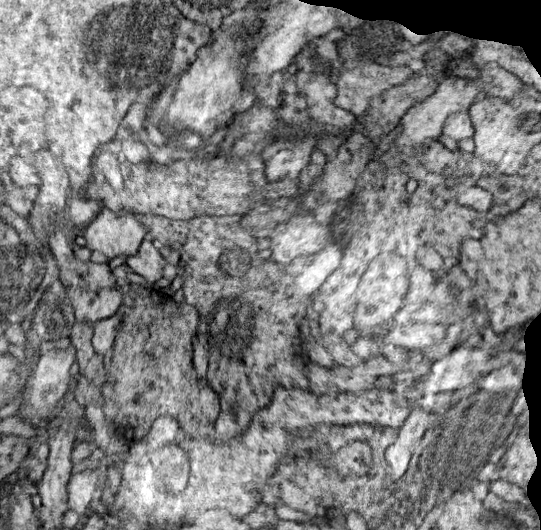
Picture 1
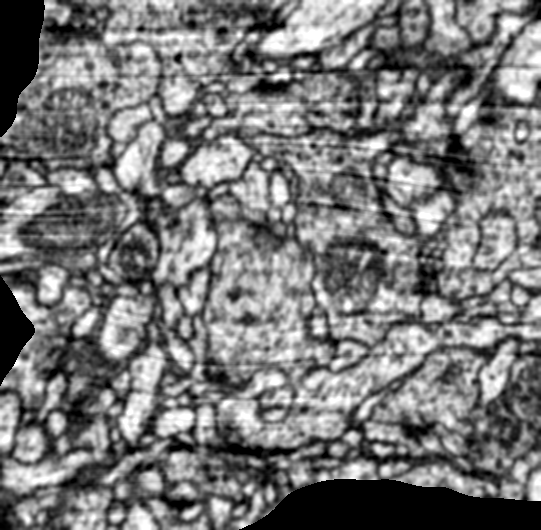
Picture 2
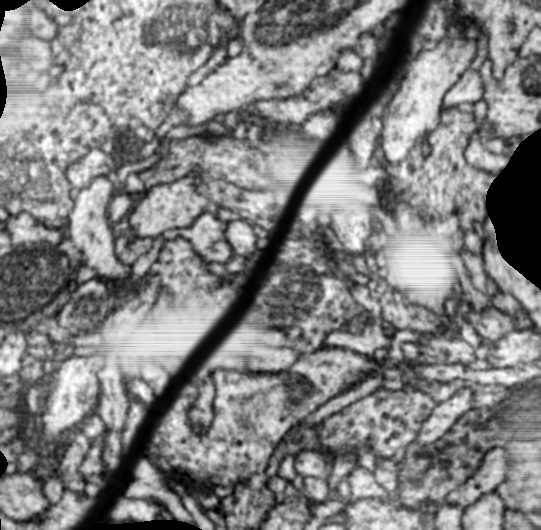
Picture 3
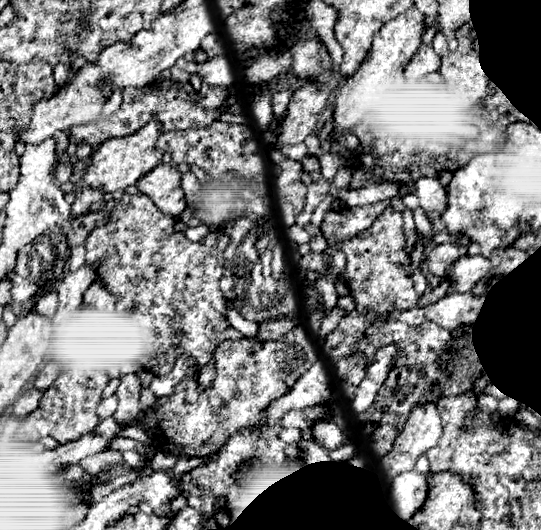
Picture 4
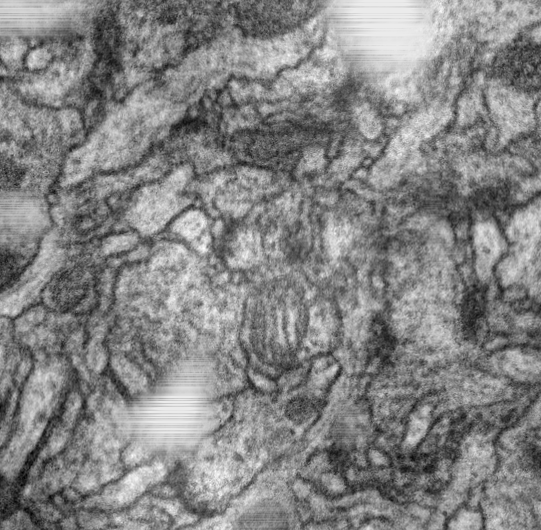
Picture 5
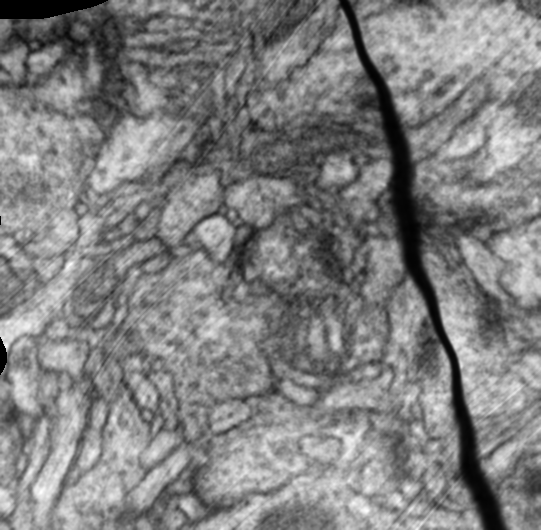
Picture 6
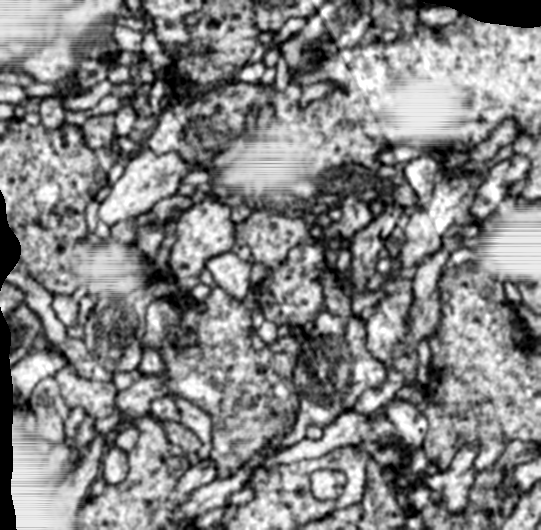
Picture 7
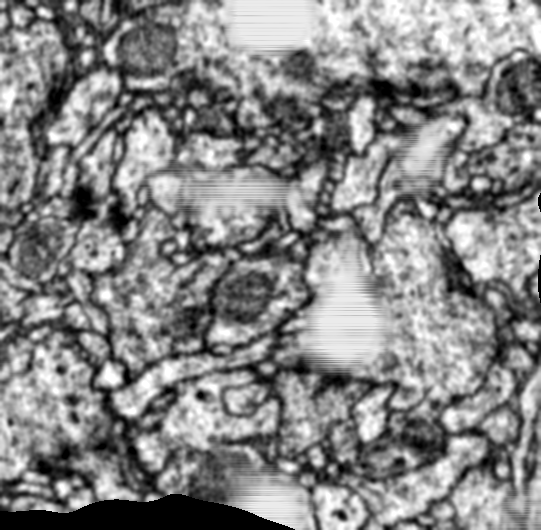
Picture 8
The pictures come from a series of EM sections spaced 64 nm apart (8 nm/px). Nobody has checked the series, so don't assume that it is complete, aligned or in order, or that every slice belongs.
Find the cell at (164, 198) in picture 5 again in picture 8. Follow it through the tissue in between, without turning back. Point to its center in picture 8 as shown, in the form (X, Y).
(148, 146)

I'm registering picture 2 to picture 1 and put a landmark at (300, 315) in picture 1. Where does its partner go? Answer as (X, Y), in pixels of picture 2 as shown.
(424, 254)

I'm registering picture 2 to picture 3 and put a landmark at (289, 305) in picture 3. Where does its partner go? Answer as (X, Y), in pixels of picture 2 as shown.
(363, 291)

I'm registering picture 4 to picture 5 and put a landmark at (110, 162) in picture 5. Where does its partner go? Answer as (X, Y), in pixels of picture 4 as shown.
(80, 115)

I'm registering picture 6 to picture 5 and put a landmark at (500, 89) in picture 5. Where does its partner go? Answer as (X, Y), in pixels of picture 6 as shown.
(511, 120)

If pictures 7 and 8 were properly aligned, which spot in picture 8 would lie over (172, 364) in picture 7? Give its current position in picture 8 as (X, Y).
(90, 276)

